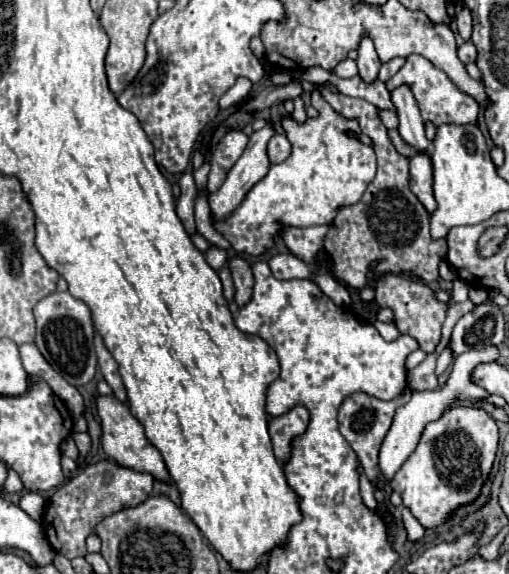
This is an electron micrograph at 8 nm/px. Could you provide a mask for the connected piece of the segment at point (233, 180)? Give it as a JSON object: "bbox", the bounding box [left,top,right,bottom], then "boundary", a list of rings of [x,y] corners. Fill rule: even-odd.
{"bbox":[209,120,275,220],"boundary":[[[267,120],[265,128],[251,134],[249,144],[237,164],[229,170],[225,184],[215,192],[209,194],[211,214],[215,220],[223,220],[241,204],[245,194],[251,190],[253,184],[257,184],[269,170],[269,156],[267,156],[267,142],[275,134],[273,124]]]}

